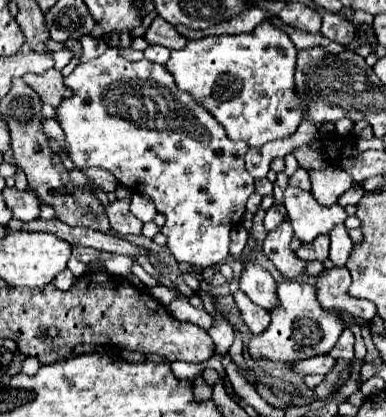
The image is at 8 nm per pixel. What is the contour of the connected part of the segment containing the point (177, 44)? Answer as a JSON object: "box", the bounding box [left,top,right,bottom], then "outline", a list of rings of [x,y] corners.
{"box":[145,16,187,50],"outline":[[[159,16],[151,22],[151,26],[147,28],[145,32],[145,40],[153,46],[153,44],[159,44],[159,46],[165,46],[169,50],[181,50],[185,48],[187,44],[187,38],[183,38],[169,22],[161,20]]]}

